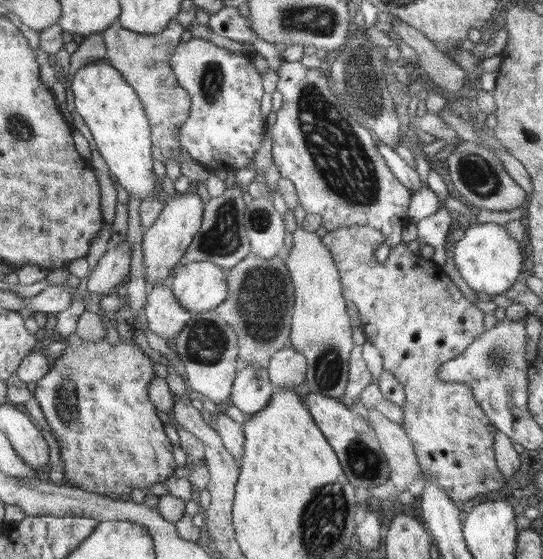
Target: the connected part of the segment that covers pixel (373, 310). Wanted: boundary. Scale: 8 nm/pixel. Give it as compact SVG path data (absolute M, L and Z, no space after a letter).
M336 227L320 238L339 270L342 296L359 308L367 342L379 350L384 371L392 373L403 385L406 398L402 404L401 426L413 444L422 473L442 487L454 502L463 503L481 493L499 491L505 479L494 458L493 442L498 429L479 407L466 383L446 382L438 376L442 364L462 354L485 331L483 311L463 296L442 266L411 252L403 241L391 248L385 263L379 263L375 250L386 237L374 227Z

